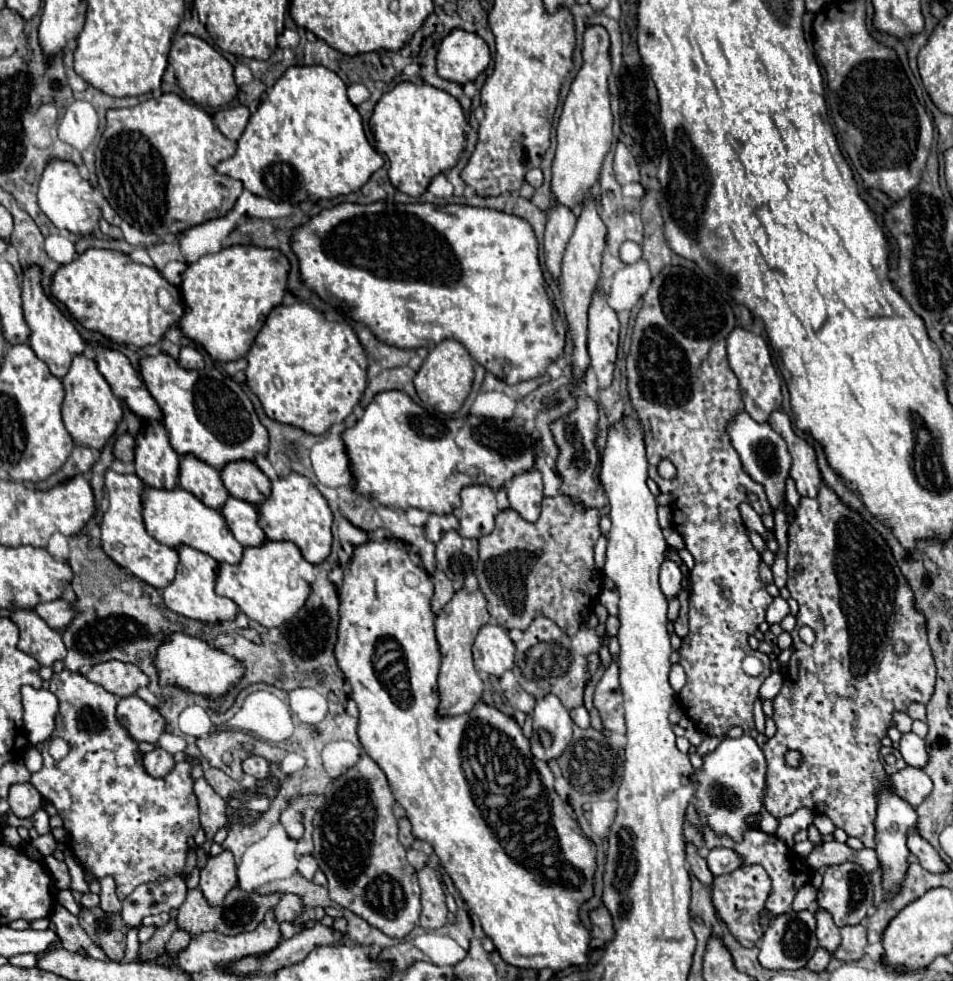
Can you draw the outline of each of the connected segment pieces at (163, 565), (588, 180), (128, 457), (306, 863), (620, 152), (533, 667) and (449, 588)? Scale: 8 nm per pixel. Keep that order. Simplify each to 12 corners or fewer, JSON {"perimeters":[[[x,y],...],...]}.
{"perimeters":[[[105,473],[101,549],[161,589],[179,555],[141,517],[143,481]],[[585,31],[557,125],[553,197],[571,209],[613,139],[609,33]],[[123,433],[115,439],[113,455],[133,463],[135,437]],[[313,855],[299,857],[299,873],[313,879],[317,861]],[[617,145],[613,169],[621,185],[641,181],[637,161]],[[547,617],[517,643],[513,673],[567,711],[583,705],[587,657]],[[437,567],[433,573],[435,613],[451,599],[453,583]]]}

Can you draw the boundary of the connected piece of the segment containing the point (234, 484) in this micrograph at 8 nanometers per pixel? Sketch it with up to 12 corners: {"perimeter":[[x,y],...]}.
{"perimeter":[[245,459],[221,467],[233,497],[255,505],[271,491],[267,475]]}

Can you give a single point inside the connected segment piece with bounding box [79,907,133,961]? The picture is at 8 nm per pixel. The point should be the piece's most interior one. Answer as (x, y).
(108, 930)

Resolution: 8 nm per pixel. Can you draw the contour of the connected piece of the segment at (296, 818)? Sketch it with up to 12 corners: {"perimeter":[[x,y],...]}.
{"perimeter":[[291,805],[281,813],[281,825],[291,839],[303,835],[303,815]]}

